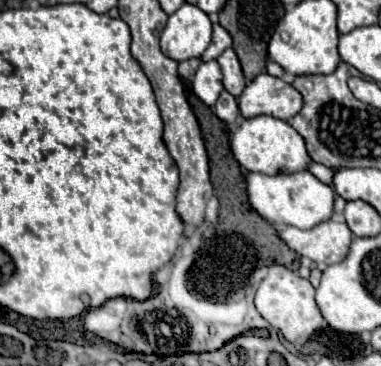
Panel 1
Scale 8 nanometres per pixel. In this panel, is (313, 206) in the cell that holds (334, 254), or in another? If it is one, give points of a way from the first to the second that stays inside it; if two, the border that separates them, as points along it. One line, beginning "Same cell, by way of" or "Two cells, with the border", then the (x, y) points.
Two cells, with the border (296, 228), (309, 230), (320, 224), (320, 222), (325, 222), (334, 217)

